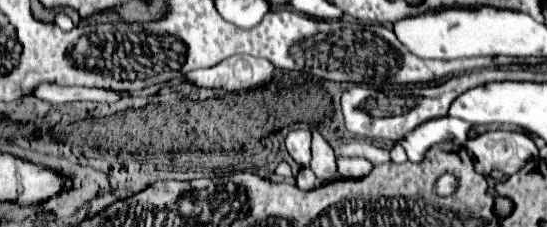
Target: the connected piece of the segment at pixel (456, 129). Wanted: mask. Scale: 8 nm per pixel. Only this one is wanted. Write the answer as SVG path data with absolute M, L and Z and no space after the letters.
M446 116L446 118L424 122L422 126L414 128L398 143L405 149L411 162L420 162L432 144L446 142L446 140L452 140L454 144L464 144L468 138L468 130L470 130L468 122Z

